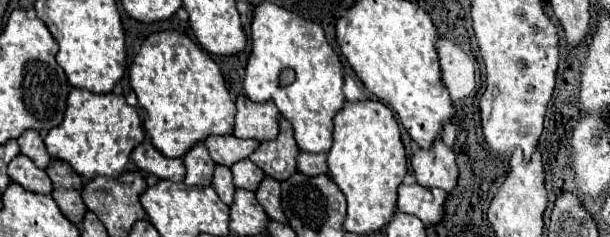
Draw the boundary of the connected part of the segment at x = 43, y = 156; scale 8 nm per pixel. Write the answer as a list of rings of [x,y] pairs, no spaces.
[[[26,131],[24,135],[18,137],[18,145],[20,145],[20,153],[22,155],[28,155],[36,167],[40,169],[46,169],[50,165],[50,157],[46,153],[46,147],[44,147],[44,139],[38,131]]]

